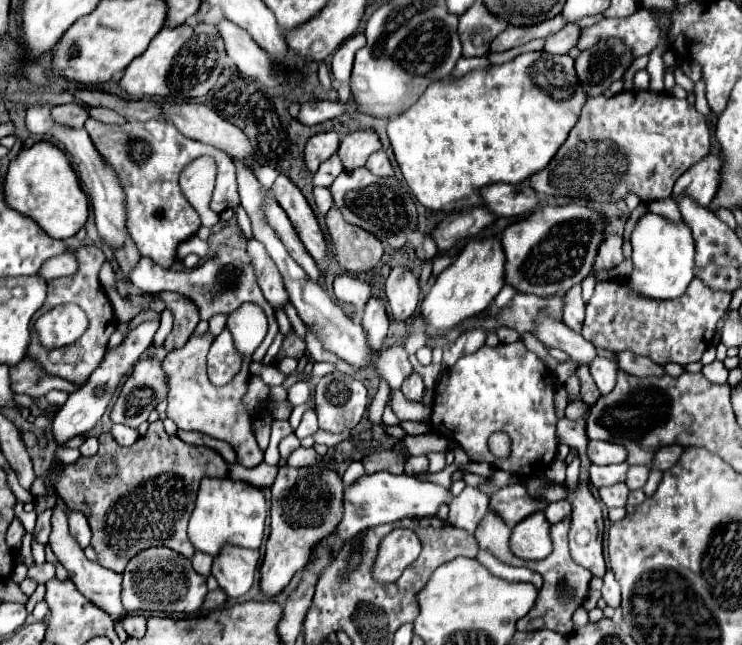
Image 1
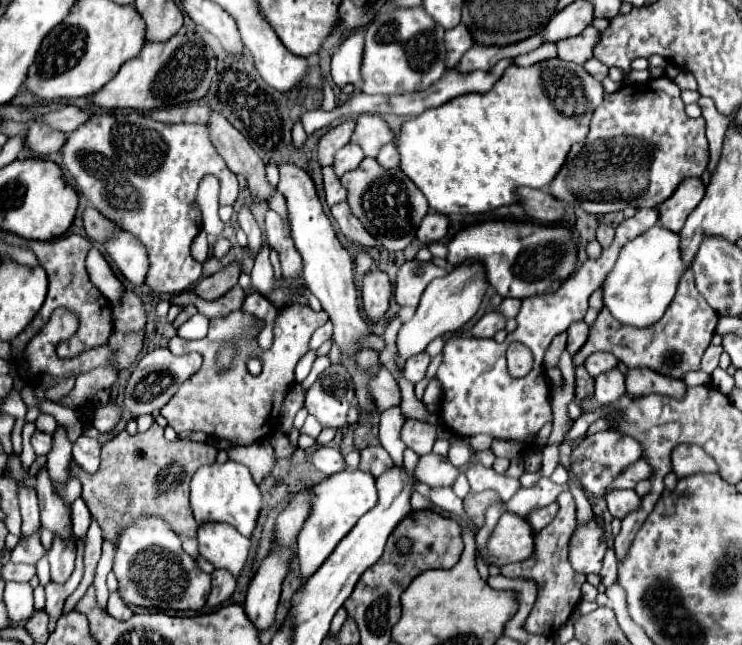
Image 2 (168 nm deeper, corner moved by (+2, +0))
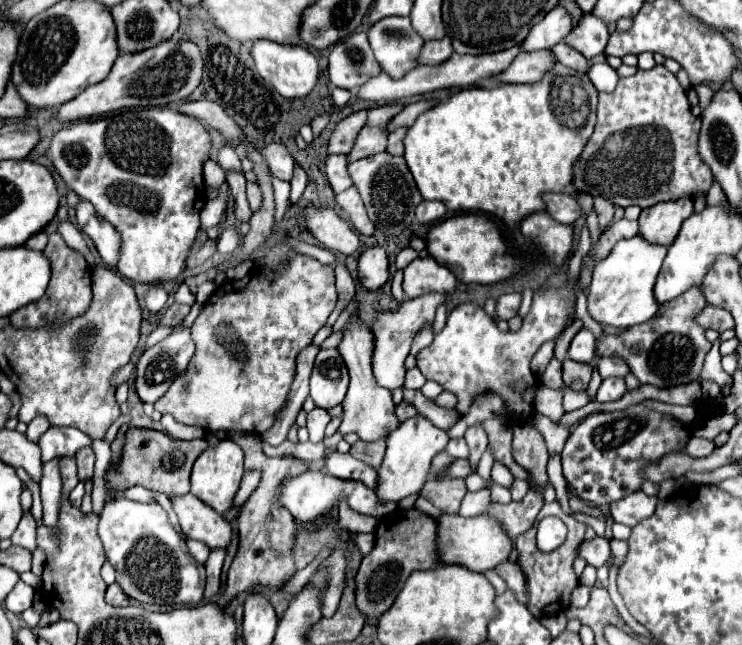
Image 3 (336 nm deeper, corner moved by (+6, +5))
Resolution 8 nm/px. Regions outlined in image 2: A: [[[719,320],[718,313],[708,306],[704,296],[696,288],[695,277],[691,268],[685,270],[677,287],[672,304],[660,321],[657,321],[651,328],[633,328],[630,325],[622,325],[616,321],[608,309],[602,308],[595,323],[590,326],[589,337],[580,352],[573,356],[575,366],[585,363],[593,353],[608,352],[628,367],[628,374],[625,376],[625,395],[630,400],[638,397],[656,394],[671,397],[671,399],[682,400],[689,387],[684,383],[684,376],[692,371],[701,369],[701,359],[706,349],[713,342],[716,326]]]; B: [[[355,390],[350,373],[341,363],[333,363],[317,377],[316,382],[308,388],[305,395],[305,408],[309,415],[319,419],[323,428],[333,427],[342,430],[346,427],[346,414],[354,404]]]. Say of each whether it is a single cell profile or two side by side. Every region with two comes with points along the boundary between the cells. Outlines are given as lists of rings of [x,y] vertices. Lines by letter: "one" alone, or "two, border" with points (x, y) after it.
A: two, border (629, 370), (631, 368), (646, 367), (660, 375), (682, 380)
B: one

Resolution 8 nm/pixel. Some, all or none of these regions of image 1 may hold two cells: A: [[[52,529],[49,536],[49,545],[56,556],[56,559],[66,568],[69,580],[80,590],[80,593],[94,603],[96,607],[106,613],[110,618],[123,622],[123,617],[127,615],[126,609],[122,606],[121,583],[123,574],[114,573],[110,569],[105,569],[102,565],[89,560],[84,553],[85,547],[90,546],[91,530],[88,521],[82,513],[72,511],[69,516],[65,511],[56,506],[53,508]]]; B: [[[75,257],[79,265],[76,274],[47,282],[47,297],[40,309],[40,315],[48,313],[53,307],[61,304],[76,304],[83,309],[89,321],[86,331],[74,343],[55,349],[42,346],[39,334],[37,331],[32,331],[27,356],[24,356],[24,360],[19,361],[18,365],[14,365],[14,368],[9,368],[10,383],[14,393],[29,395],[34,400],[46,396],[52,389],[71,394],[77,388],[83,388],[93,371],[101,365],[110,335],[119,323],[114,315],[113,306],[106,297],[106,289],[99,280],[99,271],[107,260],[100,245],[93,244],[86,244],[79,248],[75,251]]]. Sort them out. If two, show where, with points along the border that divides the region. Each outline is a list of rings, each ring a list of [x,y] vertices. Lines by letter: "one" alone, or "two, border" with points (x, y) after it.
A: two, border (68, 516), (69, 534), (83, 550)
B: two, border (27, 356), (31, 356), (47, 372), (65, 378), (76, 388)

